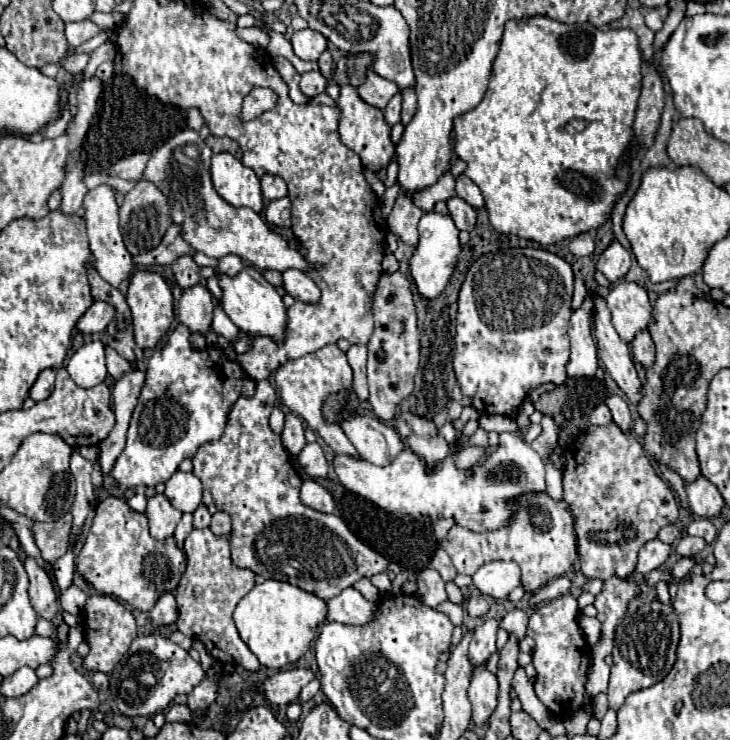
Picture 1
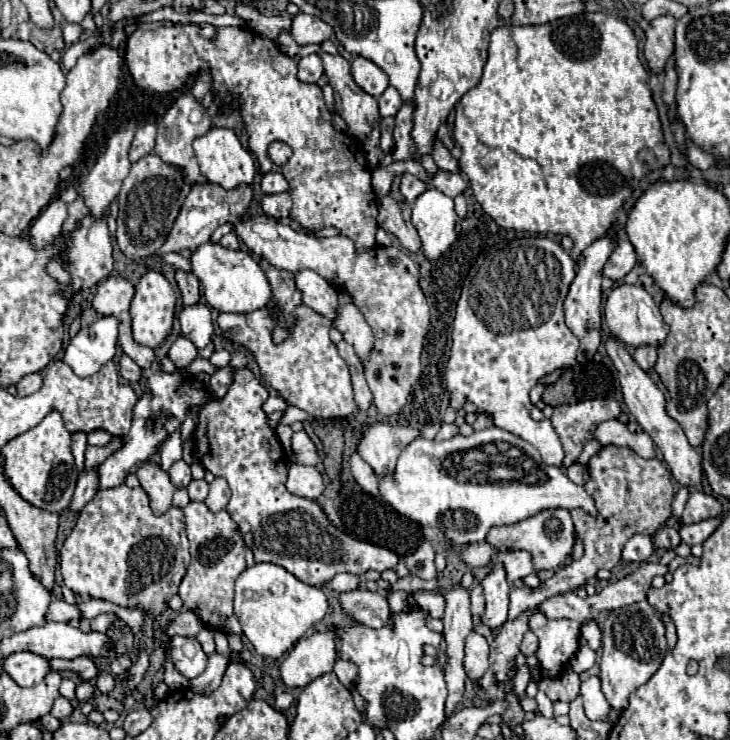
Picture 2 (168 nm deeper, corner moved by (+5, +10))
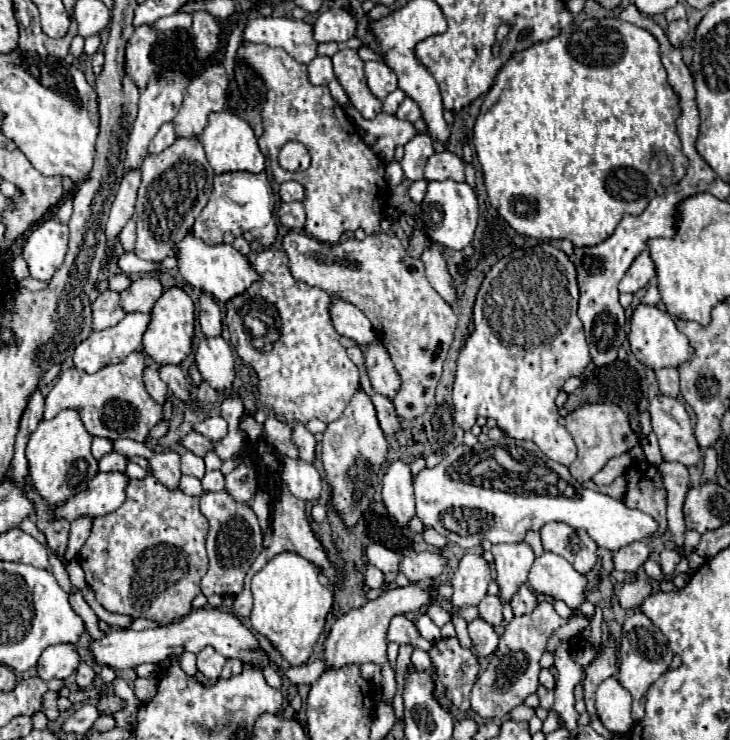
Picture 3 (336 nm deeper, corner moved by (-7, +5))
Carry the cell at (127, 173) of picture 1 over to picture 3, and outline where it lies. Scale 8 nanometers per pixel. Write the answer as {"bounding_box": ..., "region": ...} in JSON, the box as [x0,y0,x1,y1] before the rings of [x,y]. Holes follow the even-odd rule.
{"bounding_box":[148,122,176,154],"region":[[[166,122],[162,124],[162,128],[156,132],[156,136],[152,138],[150,146],[148,146],[148,152],[150,154],[158,154],[162,150],[166,150],[168,146],[172,146],[176,140],[176,132],[174,132],[174,124],[172,122]]]}

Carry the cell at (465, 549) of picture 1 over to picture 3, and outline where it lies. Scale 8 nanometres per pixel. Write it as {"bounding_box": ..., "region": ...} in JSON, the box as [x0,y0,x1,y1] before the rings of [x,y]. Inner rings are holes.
{"bounding_box":[542,522,596,574],"region":[[[550,522],[542,530],[544,550],[566,558],[578,572],[586,574],[596,566],[596,542],[588,538],[586,530],[572,530],[566,522]]]}

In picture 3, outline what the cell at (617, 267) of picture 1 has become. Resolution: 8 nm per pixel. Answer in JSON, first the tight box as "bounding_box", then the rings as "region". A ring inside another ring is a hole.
{"bounding_box":[620,250,656,294],"region":[[[644,250],[630,266],[630,270],[626,272],[626,276],[620,282],[620,292],[630,292],[636,294],[638,290],[642,290],[644,286],[648,286],[648,282],[656,276],[656,268],[654,262],[648,254],[648,250]]]}

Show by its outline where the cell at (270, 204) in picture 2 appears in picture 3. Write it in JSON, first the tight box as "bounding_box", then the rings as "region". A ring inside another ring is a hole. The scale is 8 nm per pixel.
{"bounding_box":[278,202,304,232],"region":[[[288,202],[288,204],[282,204],[278,208],[278,220],[288,226],[290,230],[296,230],[296,232],[302,232],[304,230],[304,208],[302,208],[302,202]]]}

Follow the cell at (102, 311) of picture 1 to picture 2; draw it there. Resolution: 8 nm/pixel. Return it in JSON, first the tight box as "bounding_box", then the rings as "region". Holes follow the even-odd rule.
{"bounding_box":[92,277,134,317],"region":[[[108,277],[104,279],[92,299],[92,307],[98,315],[114,315],[120,317],[130,309],[130,301],[134,297],[134,285],[128,283],[126,279],[114,279]]]}

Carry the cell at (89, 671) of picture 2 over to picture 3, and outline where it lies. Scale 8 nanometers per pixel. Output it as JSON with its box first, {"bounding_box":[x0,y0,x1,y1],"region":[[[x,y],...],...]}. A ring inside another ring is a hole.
{"bounding_box":[76,662,96,688],"region":[[[82,662],[82,664],[78,666],[78,670],[76,670],[76,684],[78,684],[80,688],[90,688],[92,682],[94,682],[94,676],[96,676],[94,668]]]}

